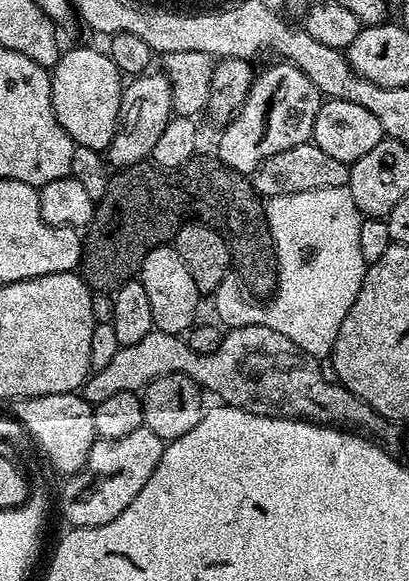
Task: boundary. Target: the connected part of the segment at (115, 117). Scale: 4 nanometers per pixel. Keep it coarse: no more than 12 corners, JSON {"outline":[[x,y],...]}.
{"outline":[[92,47],[50,71],[58,125],[107,152],[120,123],[122,76]]}

